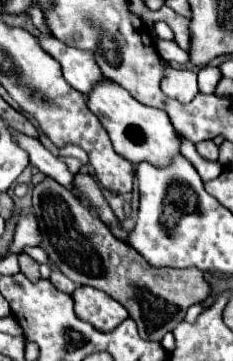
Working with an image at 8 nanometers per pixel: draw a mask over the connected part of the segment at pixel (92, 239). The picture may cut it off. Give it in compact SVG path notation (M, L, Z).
M46 179L34 187L34 215L38 219L42 247L52 265L56 265L76 285L90 285L114 297L126 307L130 319L136 321L142 339L160 341L164 333L186 317L186 309L208 297L210 285L198 269L152 267L126 241L118 241L110 229L78 201L66 187L54 179Z

